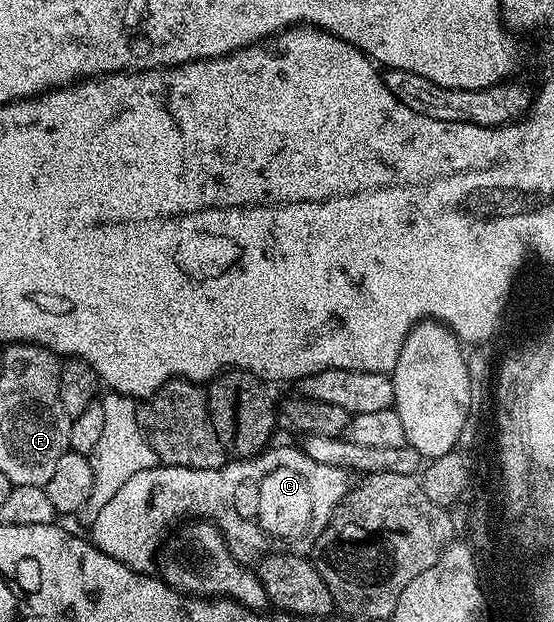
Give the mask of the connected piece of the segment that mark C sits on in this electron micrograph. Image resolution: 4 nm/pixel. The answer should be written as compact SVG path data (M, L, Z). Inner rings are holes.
M281 445L278 449L270 447L256 457L230 460L218 469L188 469L158 463L154 469L131 475L131 479L127 479L127 483L123 483L123 487L119 487L119 491L115 491L111 499L107 499L103 511L99 511L99 515L95 515L93 520L91 540L106 555L119 559L129 569L145 571L153 561L157 536L172 521L180 522L185 518L204 519L212 521L221 530L225 542L234 554L251 552L257 533L262 533L269 541L281 541L282 550L305 555L314 548L317 534L325 530L337 506L349 494L349 479L350 474L344 469L317 463L314 459L309 459L300 447L292 449L289 445Z

